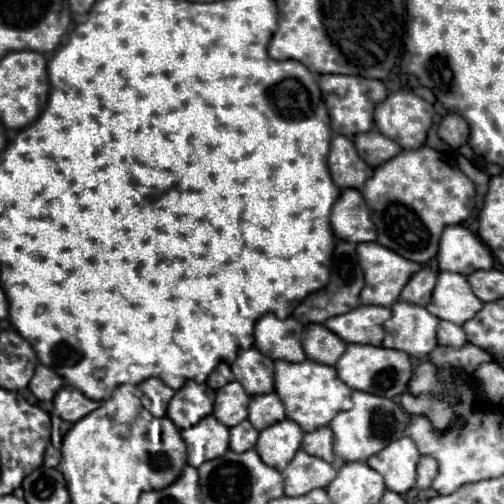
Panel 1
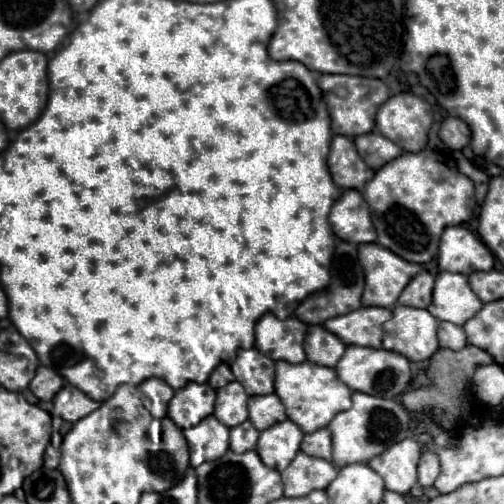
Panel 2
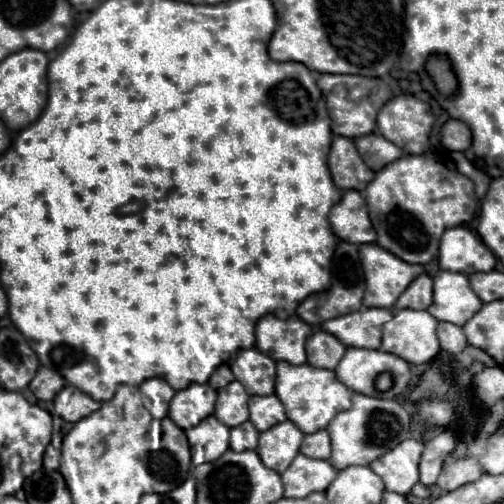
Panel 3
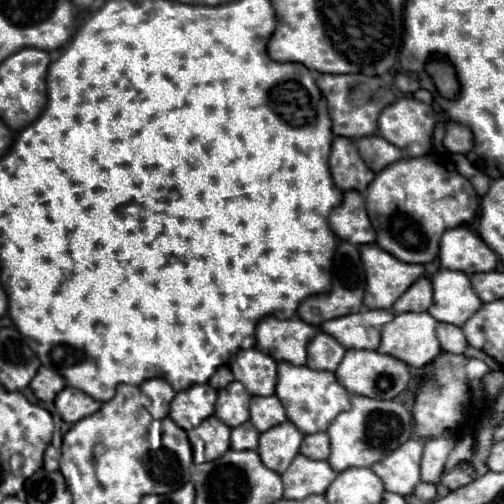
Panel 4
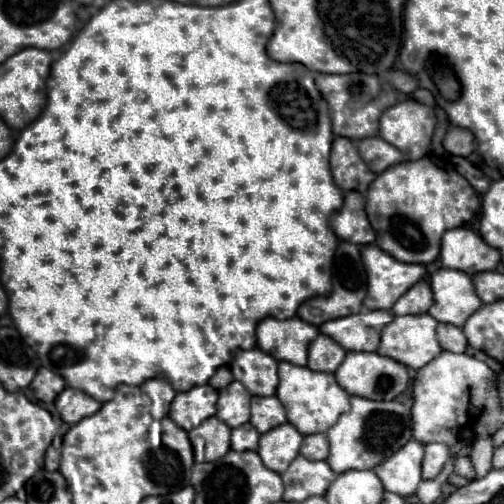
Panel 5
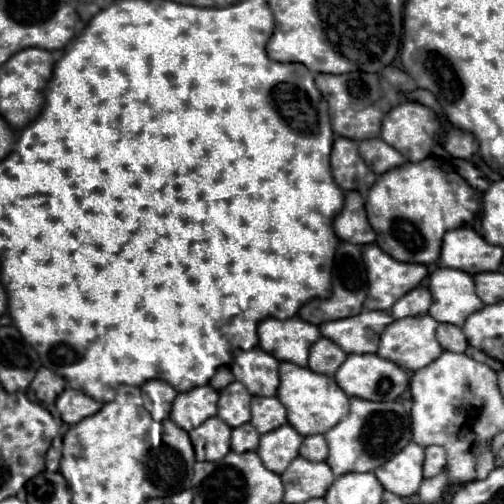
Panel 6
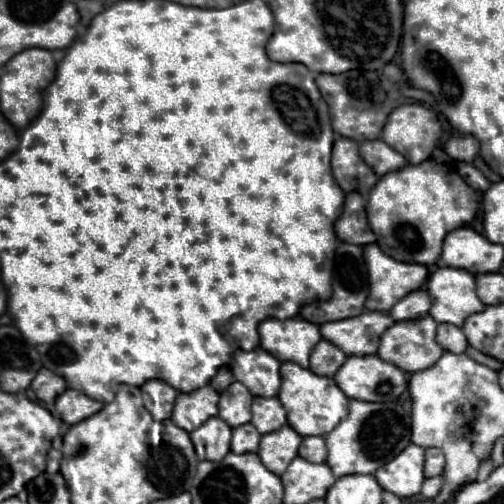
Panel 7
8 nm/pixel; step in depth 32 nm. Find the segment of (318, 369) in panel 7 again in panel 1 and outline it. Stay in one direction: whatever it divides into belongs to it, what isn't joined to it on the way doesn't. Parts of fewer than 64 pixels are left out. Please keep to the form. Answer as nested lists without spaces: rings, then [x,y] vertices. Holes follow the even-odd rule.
[[[306,324],[302,332],[302,346],[310,360],[334,366],[336,360],[344,354],[346,342],[324,324]]]

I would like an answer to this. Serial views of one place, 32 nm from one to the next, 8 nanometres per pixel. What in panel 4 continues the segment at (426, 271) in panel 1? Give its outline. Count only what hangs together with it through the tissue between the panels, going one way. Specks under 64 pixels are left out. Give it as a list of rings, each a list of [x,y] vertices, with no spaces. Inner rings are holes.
[[[426,276],[418,278],[394,304],[394,312],[424,312],[432,304],[432,284]]]

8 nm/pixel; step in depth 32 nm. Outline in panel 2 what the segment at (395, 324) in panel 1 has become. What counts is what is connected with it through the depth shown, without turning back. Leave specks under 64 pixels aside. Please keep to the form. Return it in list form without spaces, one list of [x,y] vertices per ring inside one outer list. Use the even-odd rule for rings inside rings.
[[[394,306],[394,316],[384,322],[384,348],[404,352],[414,362],[428,360],[438,350],[438,320],[424,308]]]

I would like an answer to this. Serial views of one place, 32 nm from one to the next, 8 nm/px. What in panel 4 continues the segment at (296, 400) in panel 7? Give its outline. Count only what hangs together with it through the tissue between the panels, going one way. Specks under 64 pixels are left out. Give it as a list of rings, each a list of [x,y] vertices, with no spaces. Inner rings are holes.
[[[278,362],[276,396],[284,404],[288,420],[296,424],[302,434],[324,432],[340,412],[350,408],[350,392],[336,380],[334,372],[312,370],[308,366],[294,366],[288,362]]]

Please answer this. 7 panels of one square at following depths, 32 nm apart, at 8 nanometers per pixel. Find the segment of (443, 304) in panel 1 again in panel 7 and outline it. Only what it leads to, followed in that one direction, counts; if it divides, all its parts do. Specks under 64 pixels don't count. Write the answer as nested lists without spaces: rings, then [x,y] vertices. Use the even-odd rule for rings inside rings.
[[[440,266],[428,276],[426,288],[432,296],[430,316],[436,322],[462,326],[470,314],[484,310],[484,304],[476,296],[476,282],[470,272]]]

